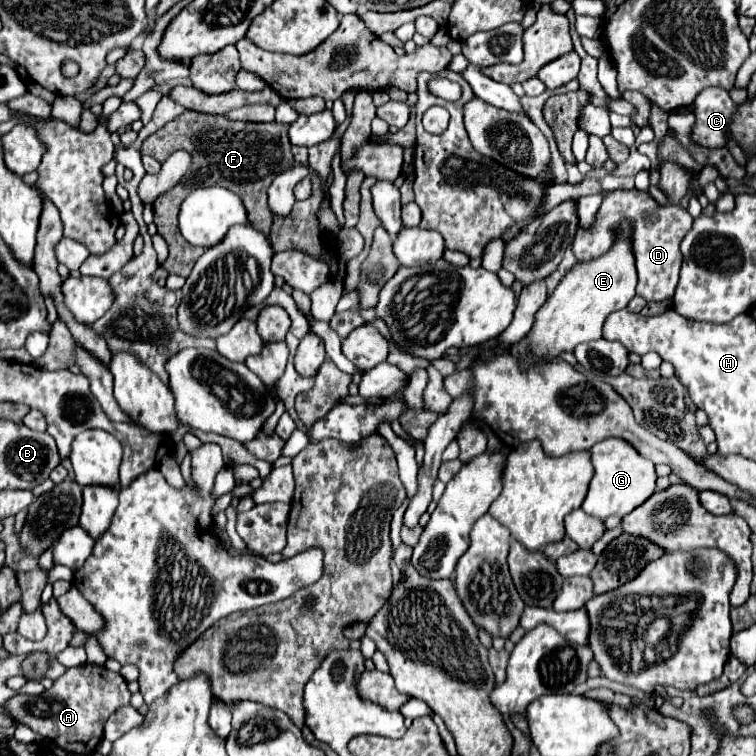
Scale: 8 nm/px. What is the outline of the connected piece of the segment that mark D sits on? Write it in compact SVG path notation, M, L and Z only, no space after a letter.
M630 189L630 191L610 191L604 195L604 201L596 213L596 219L590 229L578 229L572 253L576 261L592 261L602 257L610 251L616 239L618 225L622 221L632 223L632 253L636 257L636 271L638 271L638 295L646 301L664 301L666 297L674 295L674 289L678 285L678 273L682 265L682 253L680 243L684 235L692 229L692 215L682 209L680 205L658 205L654 197L646 191Z

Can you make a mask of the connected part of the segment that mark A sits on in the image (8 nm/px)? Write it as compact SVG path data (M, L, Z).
M90 663L68 669L60 679L54 681L52 689L44 691L42 695L20 693L6 703L10 717L28 725L34 733L52 739L66 753L74 755L90 755L96 751L104 737L108 717L124 705L130 705L130 691L124 677L106 667Z

